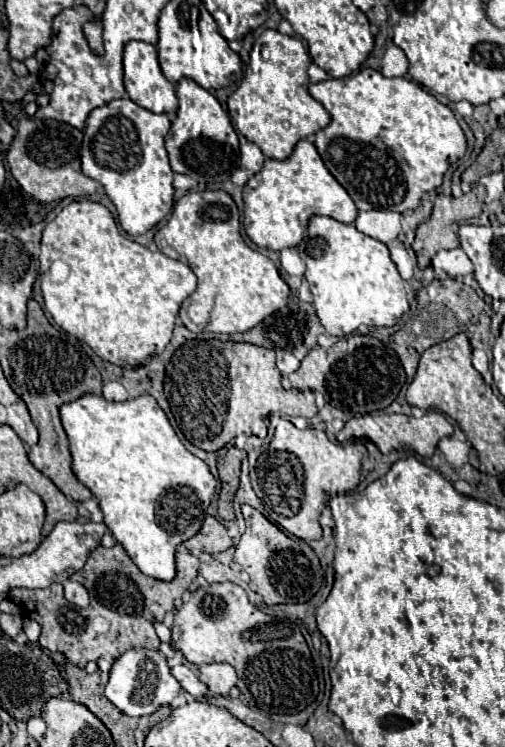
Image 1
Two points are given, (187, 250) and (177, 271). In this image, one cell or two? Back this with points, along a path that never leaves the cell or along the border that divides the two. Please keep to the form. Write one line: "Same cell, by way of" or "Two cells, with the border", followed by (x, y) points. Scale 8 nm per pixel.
Two cells, with the border (156, 248), (172, 259), (187, 263), (197, 277), (196, 290), (180, 307), (179, 323)

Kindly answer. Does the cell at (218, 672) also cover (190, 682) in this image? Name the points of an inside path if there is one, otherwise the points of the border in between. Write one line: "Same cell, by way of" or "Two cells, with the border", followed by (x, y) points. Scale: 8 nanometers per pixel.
Two cells, with the border (197, 670), (197, 674), (199, 674), (200, 681), (202, 681), (202, 683), (205, 683), (208, 686), (208, 689), (210, 689), (211, 693)

